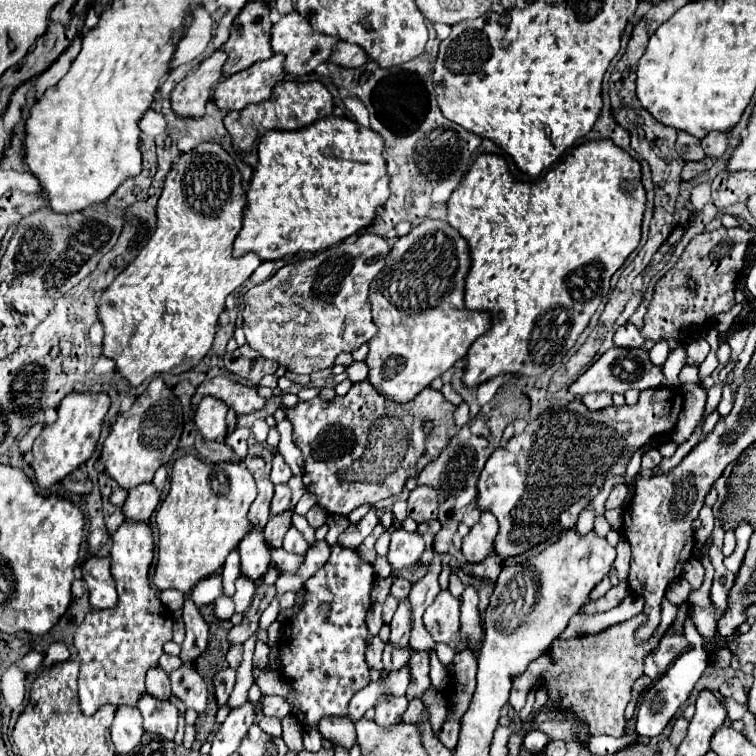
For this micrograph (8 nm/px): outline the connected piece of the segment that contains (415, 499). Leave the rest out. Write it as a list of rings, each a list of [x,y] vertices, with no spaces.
[[[417,486],[409,494],[409,518],[413,518],[417,524],[429,522],[437,518],[437,492],[431,486]]]

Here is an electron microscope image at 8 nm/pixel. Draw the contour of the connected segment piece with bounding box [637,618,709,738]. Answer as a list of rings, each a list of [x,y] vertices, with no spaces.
[[[685,618],[683,632],[685,632],[685,638],[691,642],[691,648],[687,652],[683,652],[683,656],[679,656],[679,660],[675,660],[675,664],[671,664],[671,668],[665,672],[665,676],[655,680],[653,686],[643,694],[643,700],[637,710],[637,734],[639,736],[647,736],[647,738],[659,736],[663,732],[663,728],[669,724],[669,720],[687,702],[693,686],[697,684],[697,680],[701,678],[705,668],[709,666],[709,656],[703,650],[703,636],[695,630],[691,618]]]

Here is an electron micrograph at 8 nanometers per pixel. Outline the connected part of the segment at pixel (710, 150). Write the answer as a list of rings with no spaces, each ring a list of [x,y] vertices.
[[[709,132],[701,140],[701,146],[709,158],[717,160],[727,152],[727,136],[725,136],[725,132]]]

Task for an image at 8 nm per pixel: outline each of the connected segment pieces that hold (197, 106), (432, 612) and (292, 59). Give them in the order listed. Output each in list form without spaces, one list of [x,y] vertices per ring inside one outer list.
[[[217,50],[191,70],[171,92],[171,108],[179,118],[199,118],[205,114],[205,104],[211,98],[213,86],[221,80],[221,66],[227,54]]]
[[[443,590],[435,598],[435,602],[425,610],[423,622],[435,642],[451,642],[453,634],[459,630],[459,606],[461,602],[455,600],[447,590]]]
[[[297,12],[285,14],[277,24],[273,24],[271,28],[271,50],[273,54],[283,54],[285,62],[283,68],[287,74],[293,76],[303,76],[315,70],[315,66],[319,66],[321,62],[327,62],[327,56],[331,54],[331,48],[337,44],[339,40],[331,38],[331,36],[323,36],[319,32],[315,32],[309,24],[309,20],[305,16],[299,16]]]

